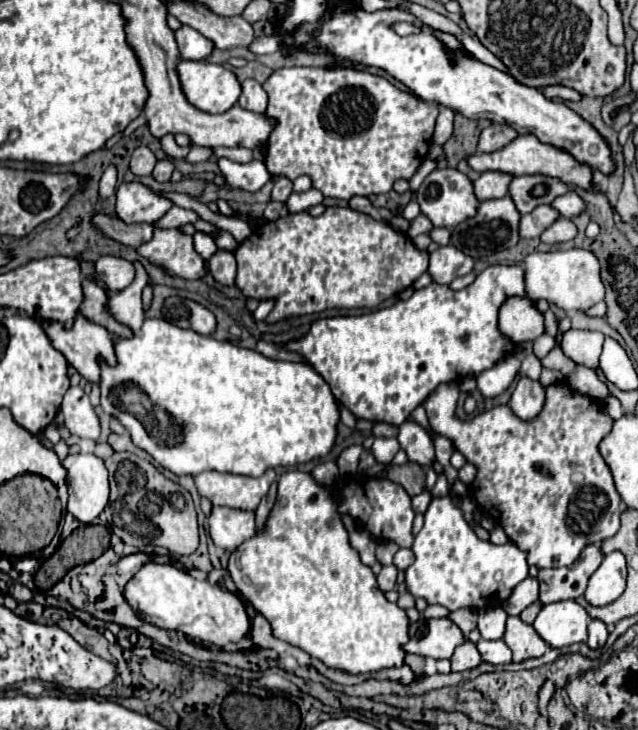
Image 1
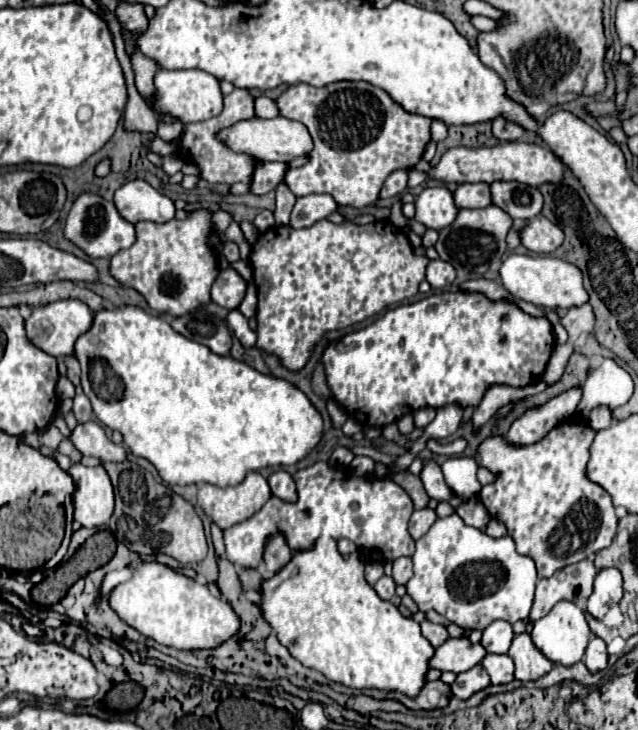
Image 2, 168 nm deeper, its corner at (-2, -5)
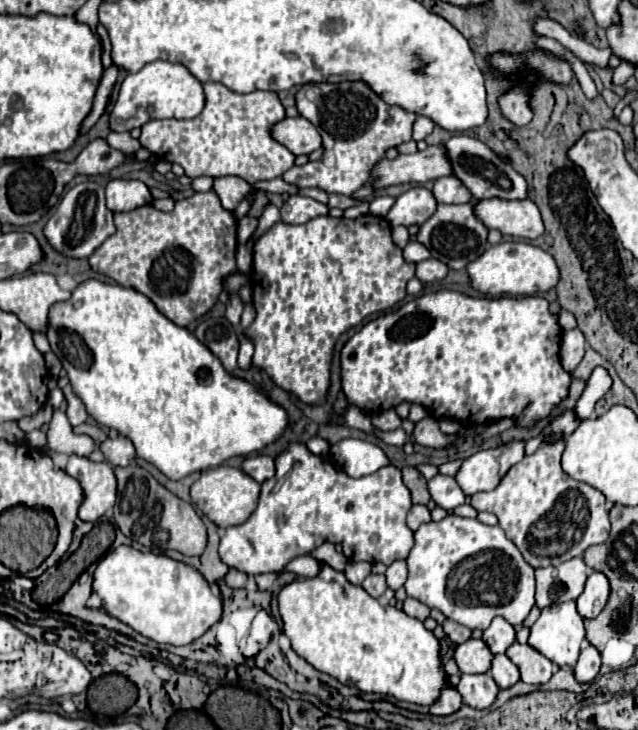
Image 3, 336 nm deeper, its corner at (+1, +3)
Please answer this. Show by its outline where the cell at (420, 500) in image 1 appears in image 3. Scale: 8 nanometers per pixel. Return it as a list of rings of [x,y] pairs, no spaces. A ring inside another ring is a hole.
[[[412,506],[408,512],[408,528],[416,532],[418,526],[426,522],[430,522],[430,510],[426,506]]]

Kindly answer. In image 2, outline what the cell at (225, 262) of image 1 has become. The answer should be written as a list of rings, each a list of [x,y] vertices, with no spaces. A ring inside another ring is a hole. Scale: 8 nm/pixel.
[[[219,272],[211,288],[211,300],[227,310],[235,310],[245,296],[245,288],[245,280],[237,272]]]

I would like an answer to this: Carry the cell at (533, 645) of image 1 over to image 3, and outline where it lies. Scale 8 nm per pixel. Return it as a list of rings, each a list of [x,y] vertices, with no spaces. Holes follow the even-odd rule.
[[[514,642],[506,650],[506,656],[520,668],[522,682],[540,686],[540,684],[546,684],[554,674],[554,664],[528,644]]]

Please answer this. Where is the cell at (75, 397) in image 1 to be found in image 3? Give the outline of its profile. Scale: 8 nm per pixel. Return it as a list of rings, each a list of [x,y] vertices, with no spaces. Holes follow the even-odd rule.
[[[118,436],[114,440],[106,440],[102,444],[102,452],[106,456],[106,460],[112,464],[112,466],[130,466],[136,458],[136,452],[134,452],[134,444],[124,438],[124,436]]]

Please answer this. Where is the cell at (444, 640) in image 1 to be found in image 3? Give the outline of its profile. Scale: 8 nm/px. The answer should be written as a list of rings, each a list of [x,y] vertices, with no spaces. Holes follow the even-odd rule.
[[[470,638],[468,642],[458,644],[454,658],[462,674],[484,674],[490,670],[494,654],[486,648],[484,640]]]

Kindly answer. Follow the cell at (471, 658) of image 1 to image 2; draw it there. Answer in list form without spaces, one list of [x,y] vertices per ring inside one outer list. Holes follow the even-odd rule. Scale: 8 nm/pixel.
[[[477,664],[471,670],[457,674],[457,680],[451,684],[451,692],[453,692],[453,696],[465,700],[489,684],[491,684],[489,674],[485,672],[485,668],[481,668],[481,664]]]

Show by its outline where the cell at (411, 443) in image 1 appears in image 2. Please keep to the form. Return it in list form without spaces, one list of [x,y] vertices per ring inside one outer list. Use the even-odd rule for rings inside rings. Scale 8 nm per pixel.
[[[425,460],[425,462],[423,462],[423,470],[421,470],[419,476],[421,476],[421,480],[423,480],[423,484],[425,484],[425,490],[427,490],[427,494],[429,494],[431,498],[449,502],[451,490],[449,490],[449,486],[447,486],[445,480],[443,480],[443,472],[441,472],[441,466],[439,466],[437,462]]]

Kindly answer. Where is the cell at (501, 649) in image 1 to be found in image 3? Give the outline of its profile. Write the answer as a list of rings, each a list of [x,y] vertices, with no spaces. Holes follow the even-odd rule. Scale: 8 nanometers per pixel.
[[[496,654],[496,656],[494,656],[494,664],[492,664],[492,668],[490,668],[490,674],[492,674],[492,678],[496,680],[496,684],[498,684],[502,690],[512,688],[512,686],[520,680],[518,668],[508,660],[506,654],[502,654],[502,656]]]

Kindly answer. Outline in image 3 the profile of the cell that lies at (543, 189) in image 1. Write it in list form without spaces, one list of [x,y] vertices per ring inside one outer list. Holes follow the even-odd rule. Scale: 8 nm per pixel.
[[[452,136],[442,146],[446,148],[452,174],[472,192],[474,198],[482,200],[482,198],[498,196],[504,200],[524,200],[528,196],[526,180],[508,162],[504,162],[494,150],[490,150],[484,142],[470,136]]]

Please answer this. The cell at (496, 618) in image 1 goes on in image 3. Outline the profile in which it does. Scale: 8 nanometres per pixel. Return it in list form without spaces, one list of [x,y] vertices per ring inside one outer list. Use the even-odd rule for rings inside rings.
[[[500,616],[492,620],[492,624],[484,630],[484,638],[486,646],[494,652],[494,654],[504,654],[508,646],[514,644],[516,640],[516,630],[512,624],[508,624],[506,620],[502,620]]]

